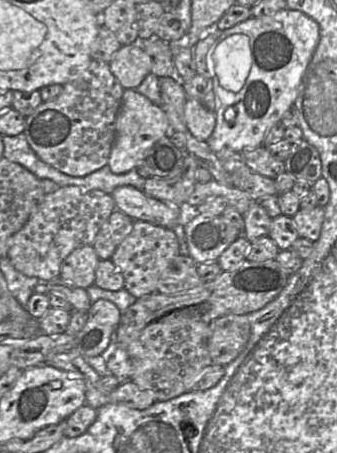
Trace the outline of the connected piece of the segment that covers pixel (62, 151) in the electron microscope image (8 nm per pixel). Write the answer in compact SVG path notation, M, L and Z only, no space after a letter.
M93 59L76 79L63 85L61 93L41 103L25 118L25 135L29 146L46 164L70 176L86 176L107 165L115 140L115 121L124 88L110 71L109 63Z

